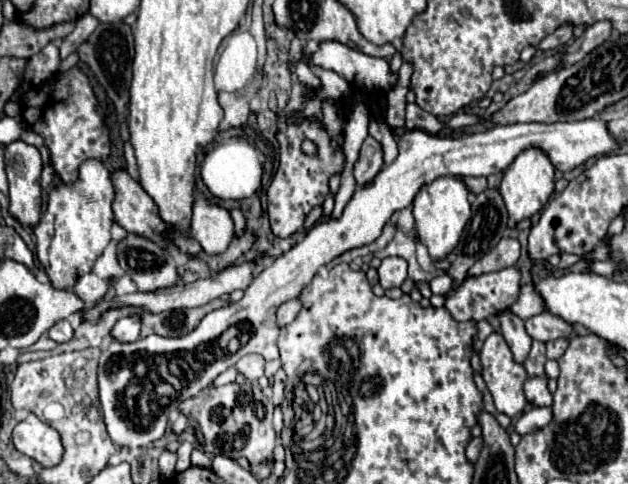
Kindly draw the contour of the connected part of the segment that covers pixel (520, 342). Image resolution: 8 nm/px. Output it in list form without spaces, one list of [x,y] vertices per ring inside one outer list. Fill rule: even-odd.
[[[505,310],[503,314],[499,314],[499,322],[501,322],[501,334],[507,340],[515,362],[523,364],[531,350],[531,338],[527,336],[527,332],[523,328],[523,320]]]

